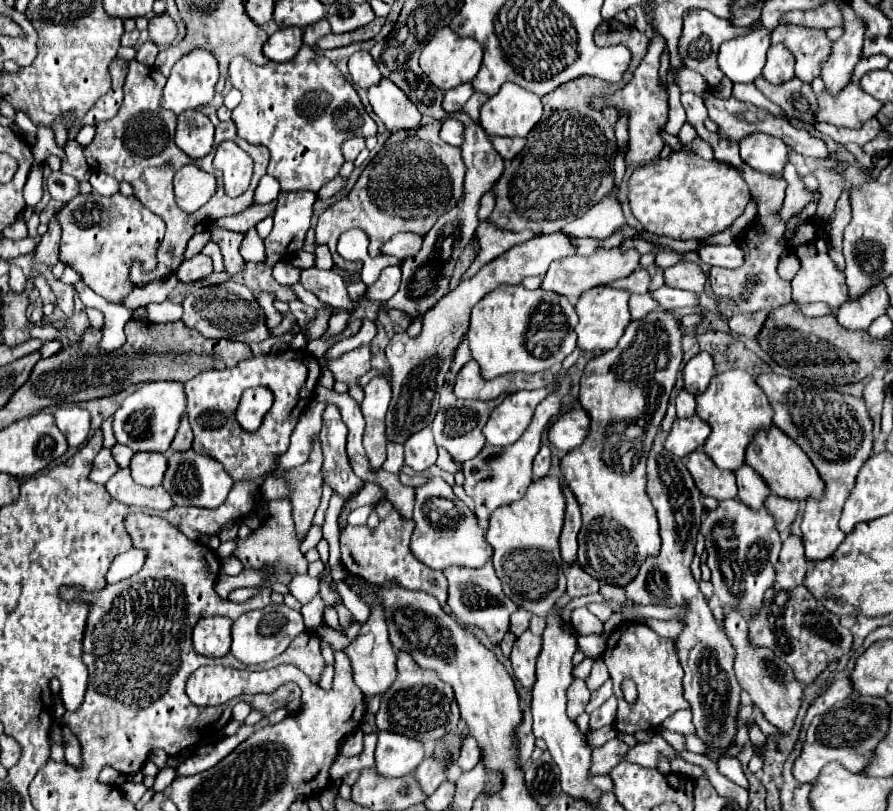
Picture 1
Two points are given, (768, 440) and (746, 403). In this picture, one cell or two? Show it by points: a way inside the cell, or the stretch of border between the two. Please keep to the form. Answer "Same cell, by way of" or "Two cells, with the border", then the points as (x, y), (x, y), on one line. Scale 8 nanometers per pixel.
Two cells, with the border (745, 464), (747, 447), (749, 447), (749, 445), (751, 445), (751, 443), (755, 440), (757, 433), (763, 432), (764, 430), (769, 430), (774, 424)

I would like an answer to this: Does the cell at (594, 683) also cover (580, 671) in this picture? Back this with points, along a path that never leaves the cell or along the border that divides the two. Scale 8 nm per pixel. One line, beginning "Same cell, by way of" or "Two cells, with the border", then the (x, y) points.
Two cells, with the border (585, 680), (587, 680), (587, 677), (590, 675), (591, 669), (593, 668), (595, 661), (602, 659)

